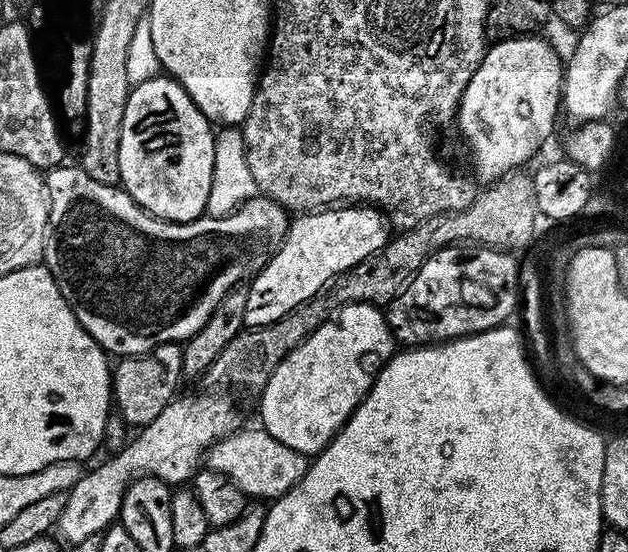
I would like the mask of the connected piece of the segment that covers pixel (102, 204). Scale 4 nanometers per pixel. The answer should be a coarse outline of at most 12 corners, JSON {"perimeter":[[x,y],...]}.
{"perimeter":[[47,170],[43,260],[104,352],[183,343],[284,242]]}

